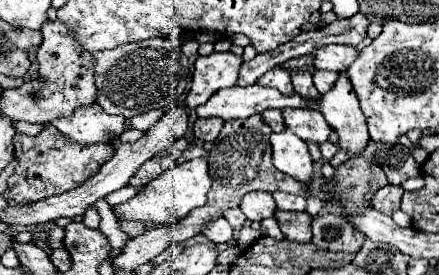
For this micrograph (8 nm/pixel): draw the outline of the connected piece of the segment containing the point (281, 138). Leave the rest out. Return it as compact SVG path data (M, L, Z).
M290 129L272 133L270 145L272 145L272 161L278 171L302 183L306 183L312 177L312 157L308 153L308 147Z

